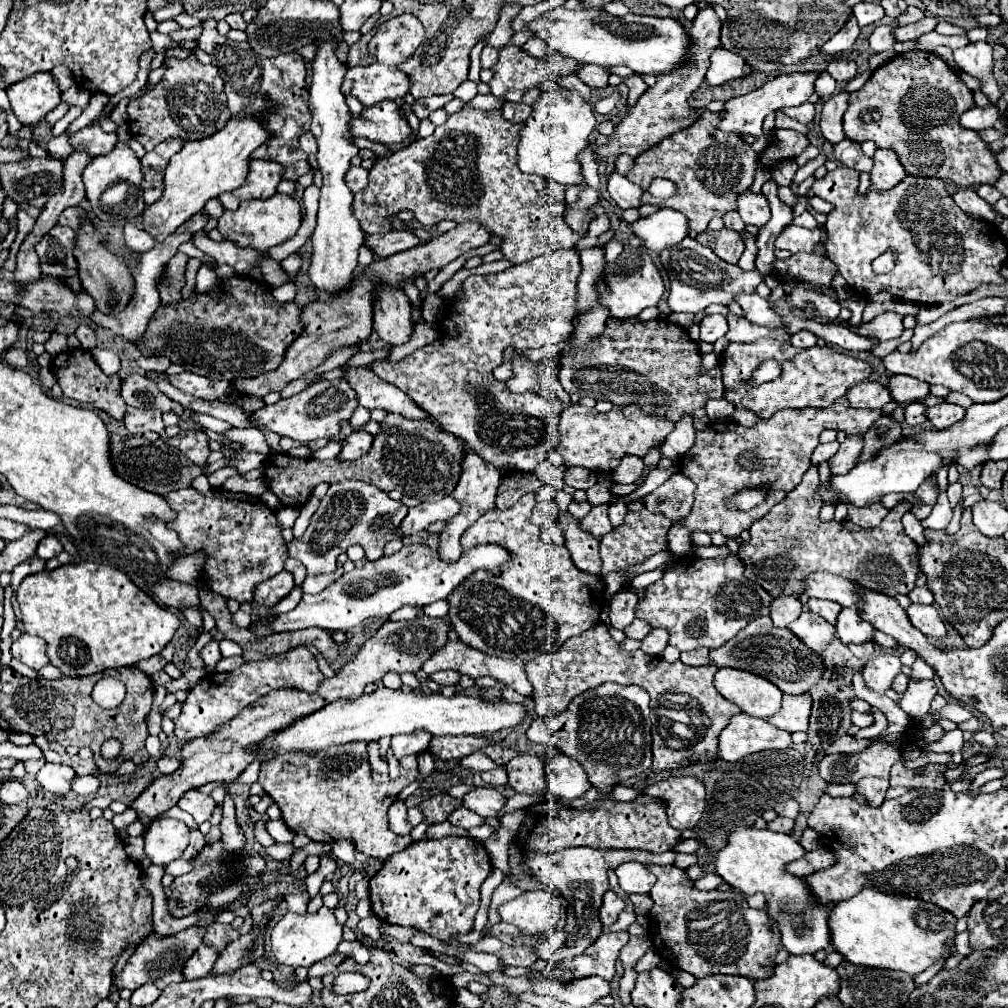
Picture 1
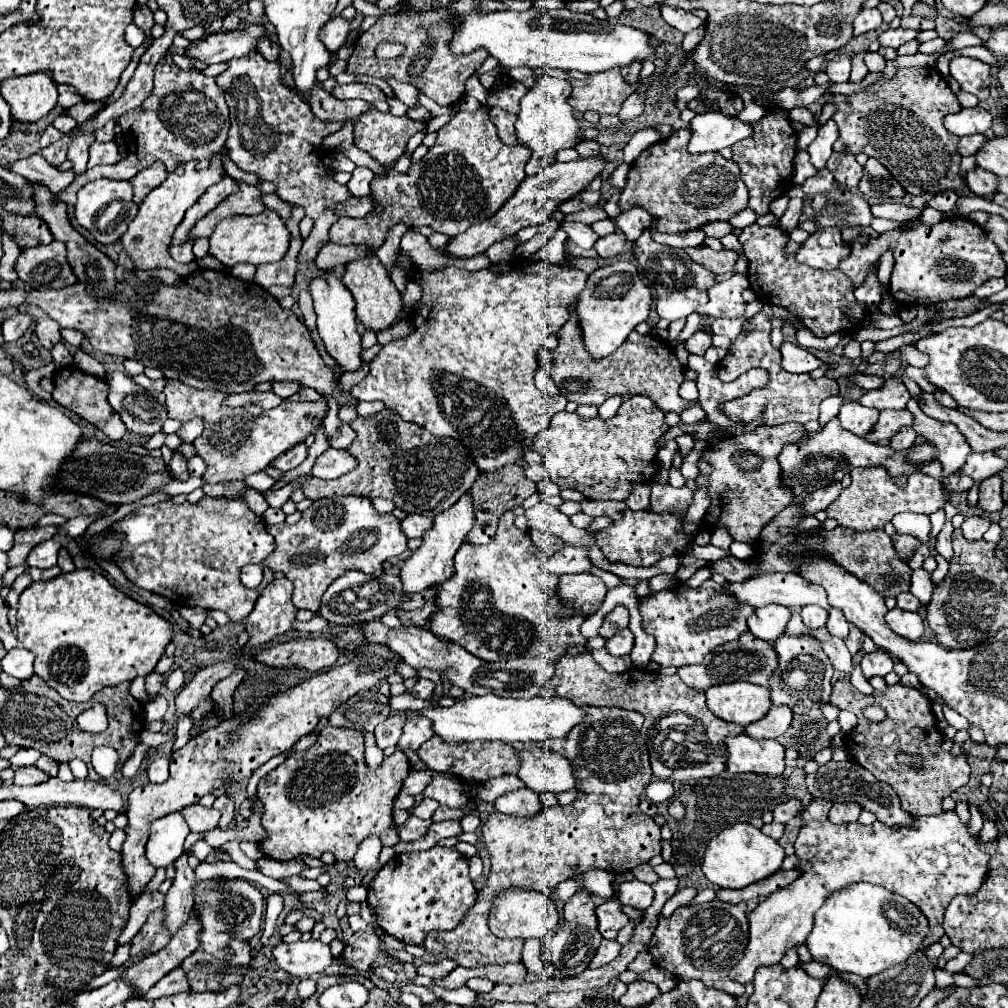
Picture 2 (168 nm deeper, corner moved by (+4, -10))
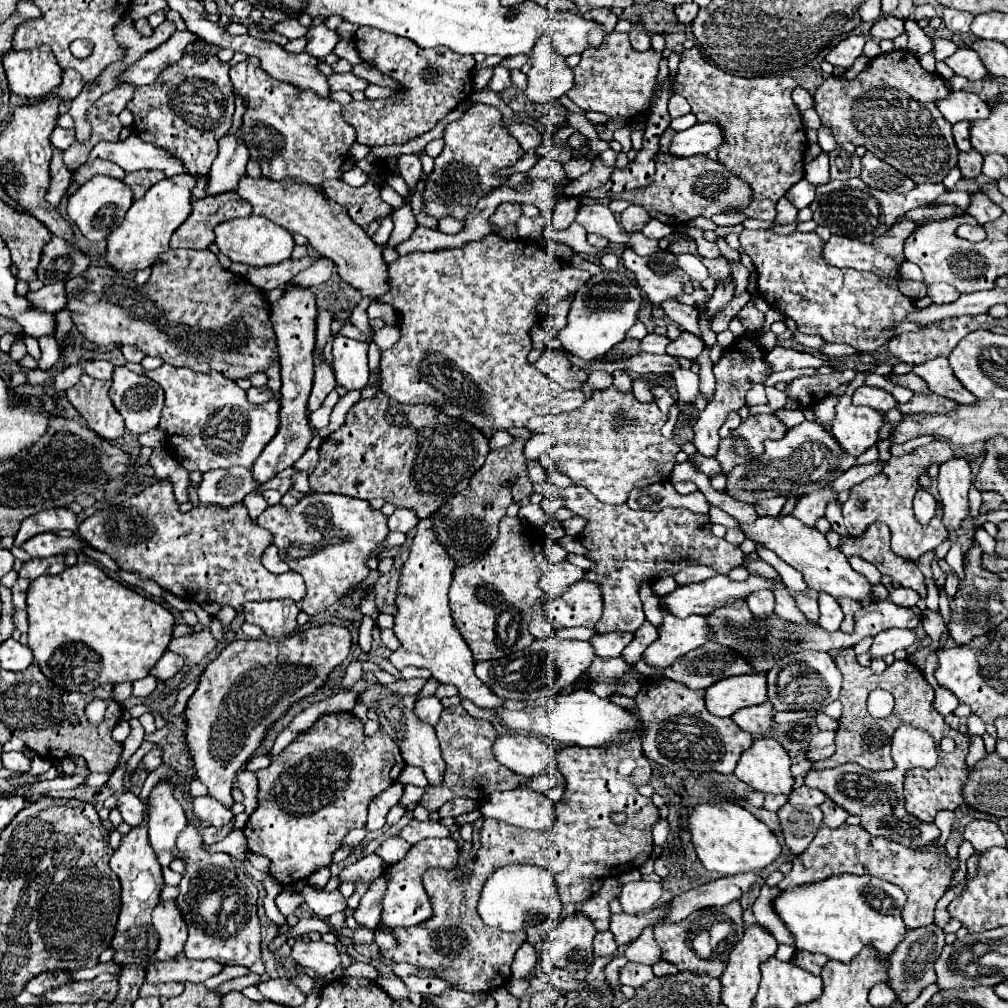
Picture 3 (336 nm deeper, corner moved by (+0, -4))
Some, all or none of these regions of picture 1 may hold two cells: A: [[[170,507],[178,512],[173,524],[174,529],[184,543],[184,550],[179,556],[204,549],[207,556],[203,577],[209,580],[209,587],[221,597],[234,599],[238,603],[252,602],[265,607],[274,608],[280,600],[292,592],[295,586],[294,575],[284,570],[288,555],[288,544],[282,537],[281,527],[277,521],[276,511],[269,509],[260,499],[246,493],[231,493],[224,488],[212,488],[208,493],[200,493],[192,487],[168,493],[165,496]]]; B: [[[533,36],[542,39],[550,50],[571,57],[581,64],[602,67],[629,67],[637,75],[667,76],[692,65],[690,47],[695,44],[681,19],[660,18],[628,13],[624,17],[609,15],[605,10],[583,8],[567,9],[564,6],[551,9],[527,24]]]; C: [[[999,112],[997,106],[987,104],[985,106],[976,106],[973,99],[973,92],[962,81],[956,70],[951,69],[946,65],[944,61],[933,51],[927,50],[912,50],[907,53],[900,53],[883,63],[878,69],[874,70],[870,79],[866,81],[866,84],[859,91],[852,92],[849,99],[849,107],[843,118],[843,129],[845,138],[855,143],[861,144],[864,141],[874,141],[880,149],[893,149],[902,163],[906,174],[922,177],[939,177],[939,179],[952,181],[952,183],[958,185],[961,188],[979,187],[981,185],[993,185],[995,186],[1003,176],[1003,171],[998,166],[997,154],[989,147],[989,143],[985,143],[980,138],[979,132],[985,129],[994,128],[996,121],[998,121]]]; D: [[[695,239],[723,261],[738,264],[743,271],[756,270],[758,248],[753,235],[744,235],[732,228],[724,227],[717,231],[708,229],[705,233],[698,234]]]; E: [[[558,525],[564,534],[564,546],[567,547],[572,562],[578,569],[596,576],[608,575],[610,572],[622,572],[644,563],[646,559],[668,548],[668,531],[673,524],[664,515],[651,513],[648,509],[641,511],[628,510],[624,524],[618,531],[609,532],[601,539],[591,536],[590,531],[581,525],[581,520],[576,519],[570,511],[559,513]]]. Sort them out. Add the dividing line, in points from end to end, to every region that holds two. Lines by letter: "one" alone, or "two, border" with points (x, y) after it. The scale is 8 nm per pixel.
A: two, border (283, 570), (259, 582), (252, 591), (253, 600)
B: one
C: two, border (975, 106), (966, 110), (959, 117), (958, 121), (966, 128), (978, 132)
D: two, border (744, 235), (744, 250), (737, 261), (738, 263)
E: two, border (599, 540), (598, 552), (601, 561), (601, 575)

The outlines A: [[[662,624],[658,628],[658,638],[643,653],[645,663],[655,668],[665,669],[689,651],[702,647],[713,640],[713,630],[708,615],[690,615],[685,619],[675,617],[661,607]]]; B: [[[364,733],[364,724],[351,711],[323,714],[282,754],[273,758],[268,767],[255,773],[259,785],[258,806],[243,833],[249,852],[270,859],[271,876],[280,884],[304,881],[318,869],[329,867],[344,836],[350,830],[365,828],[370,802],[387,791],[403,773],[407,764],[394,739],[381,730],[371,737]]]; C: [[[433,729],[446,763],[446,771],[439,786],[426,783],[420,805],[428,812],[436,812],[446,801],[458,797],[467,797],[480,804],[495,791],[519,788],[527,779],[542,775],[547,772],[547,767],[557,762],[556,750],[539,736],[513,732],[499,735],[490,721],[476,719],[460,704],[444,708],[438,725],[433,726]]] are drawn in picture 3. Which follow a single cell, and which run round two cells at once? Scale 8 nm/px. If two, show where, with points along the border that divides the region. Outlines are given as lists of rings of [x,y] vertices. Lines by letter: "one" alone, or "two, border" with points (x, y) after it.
A: one
B: one
C: two, border (498, 734), (492, 746), (493, 756), (506, 767), (528, 778)

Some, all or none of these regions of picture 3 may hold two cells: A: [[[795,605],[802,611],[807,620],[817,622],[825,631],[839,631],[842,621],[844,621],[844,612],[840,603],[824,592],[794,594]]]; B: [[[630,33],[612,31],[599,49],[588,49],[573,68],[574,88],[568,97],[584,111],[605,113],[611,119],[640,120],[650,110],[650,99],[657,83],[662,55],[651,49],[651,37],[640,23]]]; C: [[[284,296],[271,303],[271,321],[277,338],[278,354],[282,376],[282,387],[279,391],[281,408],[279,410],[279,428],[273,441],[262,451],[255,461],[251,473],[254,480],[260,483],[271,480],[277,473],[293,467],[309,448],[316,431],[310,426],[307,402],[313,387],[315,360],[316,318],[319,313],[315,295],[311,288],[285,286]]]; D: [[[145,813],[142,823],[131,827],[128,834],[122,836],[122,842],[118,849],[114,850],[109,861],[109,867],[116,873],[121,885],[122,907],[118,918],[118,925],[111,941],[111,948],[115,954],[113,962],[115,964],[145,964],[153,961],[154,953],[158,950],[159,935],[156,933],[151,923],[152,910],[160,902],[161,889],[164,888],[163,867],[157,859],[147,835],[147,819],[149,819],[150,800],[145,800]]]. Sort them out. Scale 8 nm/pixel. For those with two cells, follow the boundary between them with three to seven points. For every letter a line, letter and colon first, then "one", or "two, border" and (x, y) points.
A: two, border (808, 594), (811, 594), (818, 604), (817, 622)
B: two, border (629, 34), (628, 41), (633, 48), (639, 51), (650, 49)
C: one
D: one

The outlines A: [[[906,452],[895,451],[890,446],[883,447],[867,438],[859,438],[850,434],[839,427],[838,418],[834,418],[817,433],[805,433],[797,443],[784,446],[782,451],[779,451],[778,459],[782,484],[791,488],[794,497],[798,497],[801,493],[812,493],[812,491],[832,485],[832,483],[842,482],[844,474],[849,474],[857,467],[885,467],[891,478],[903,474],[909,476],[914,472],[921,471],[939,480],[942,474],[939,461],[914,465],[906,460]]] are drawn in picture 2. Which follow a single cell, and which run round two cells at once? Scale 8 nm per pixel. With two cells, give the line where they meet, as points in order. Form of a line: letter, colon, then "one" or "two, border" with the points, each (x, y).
A: one

